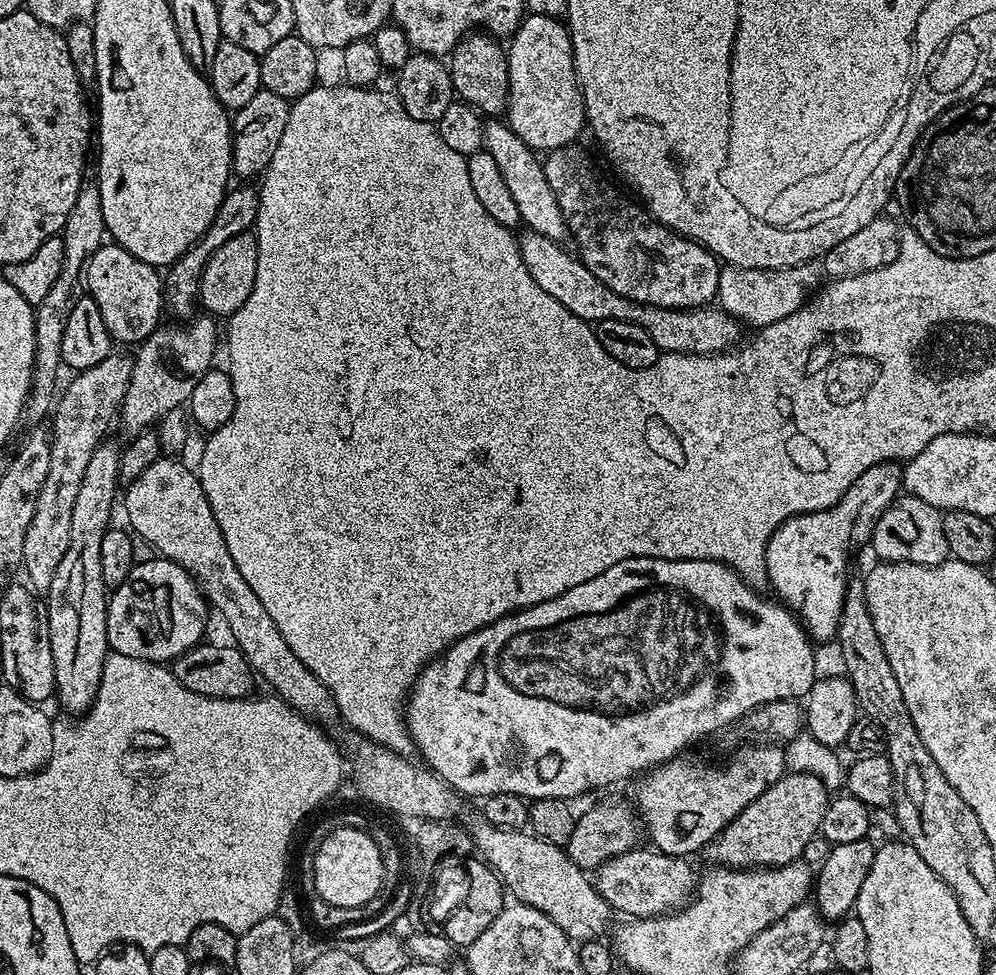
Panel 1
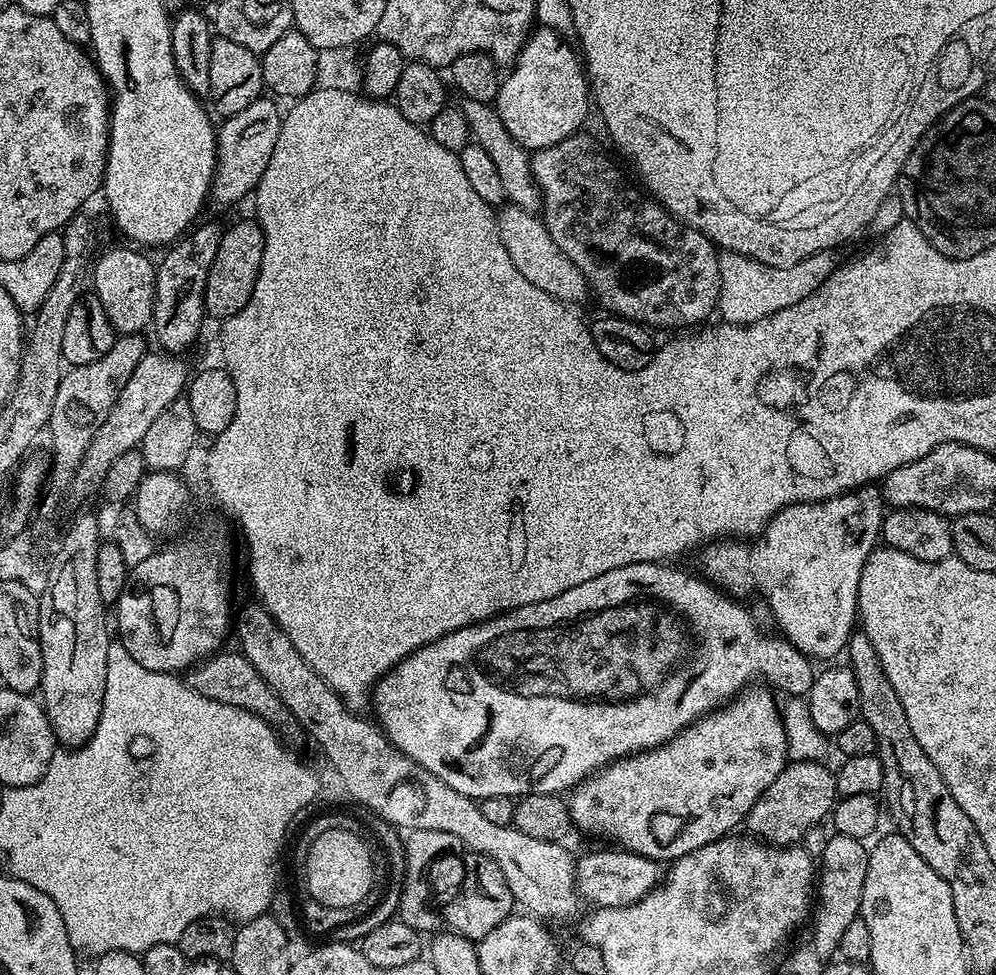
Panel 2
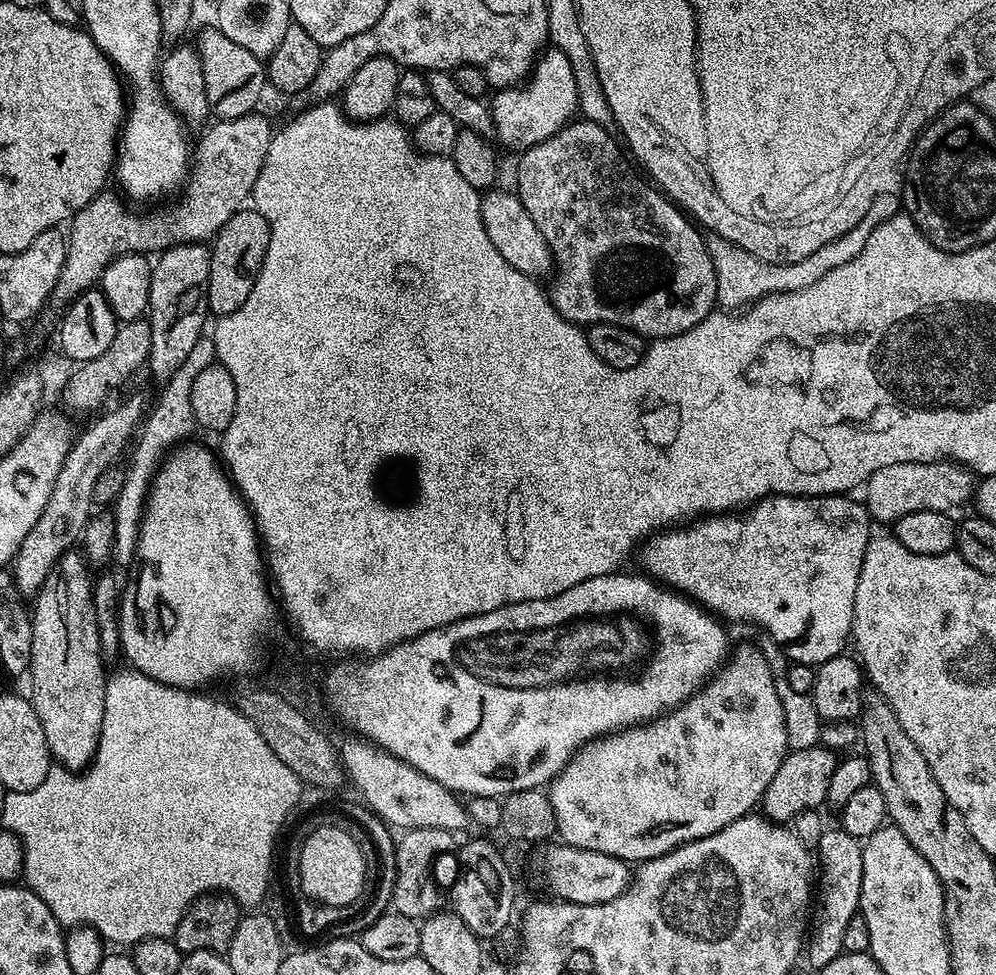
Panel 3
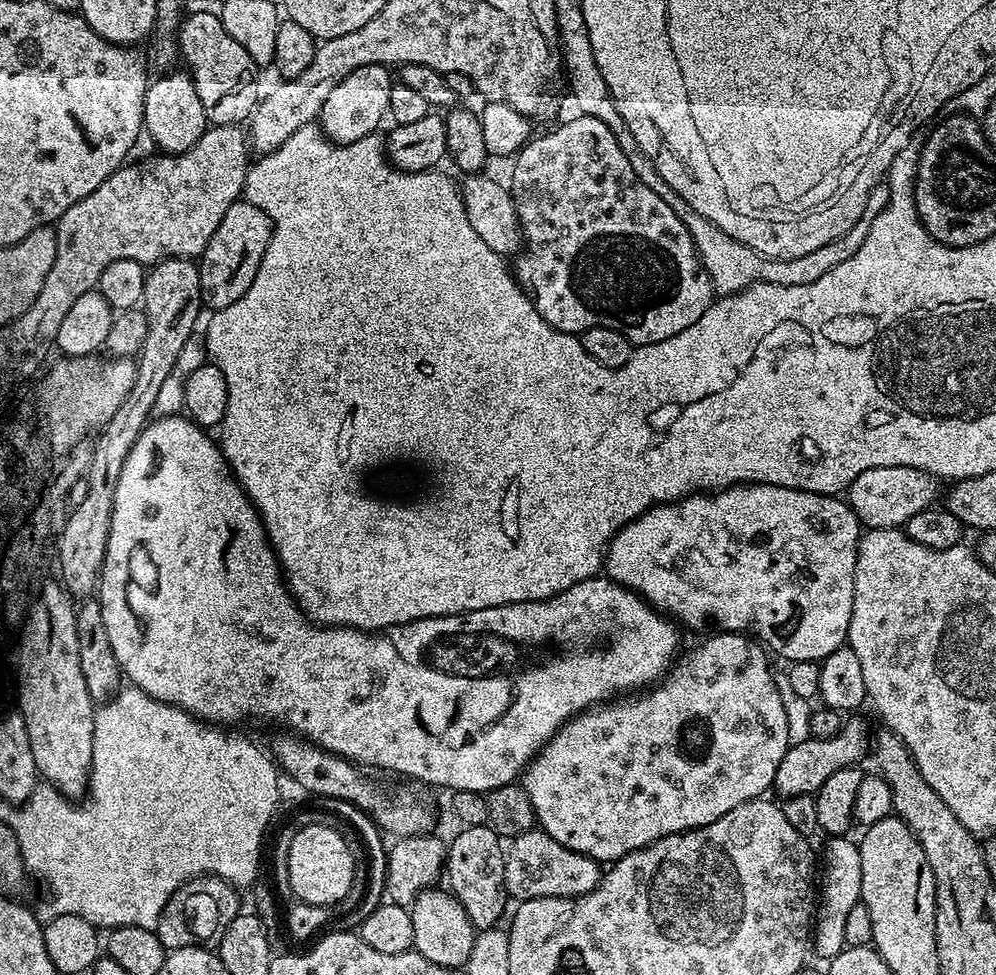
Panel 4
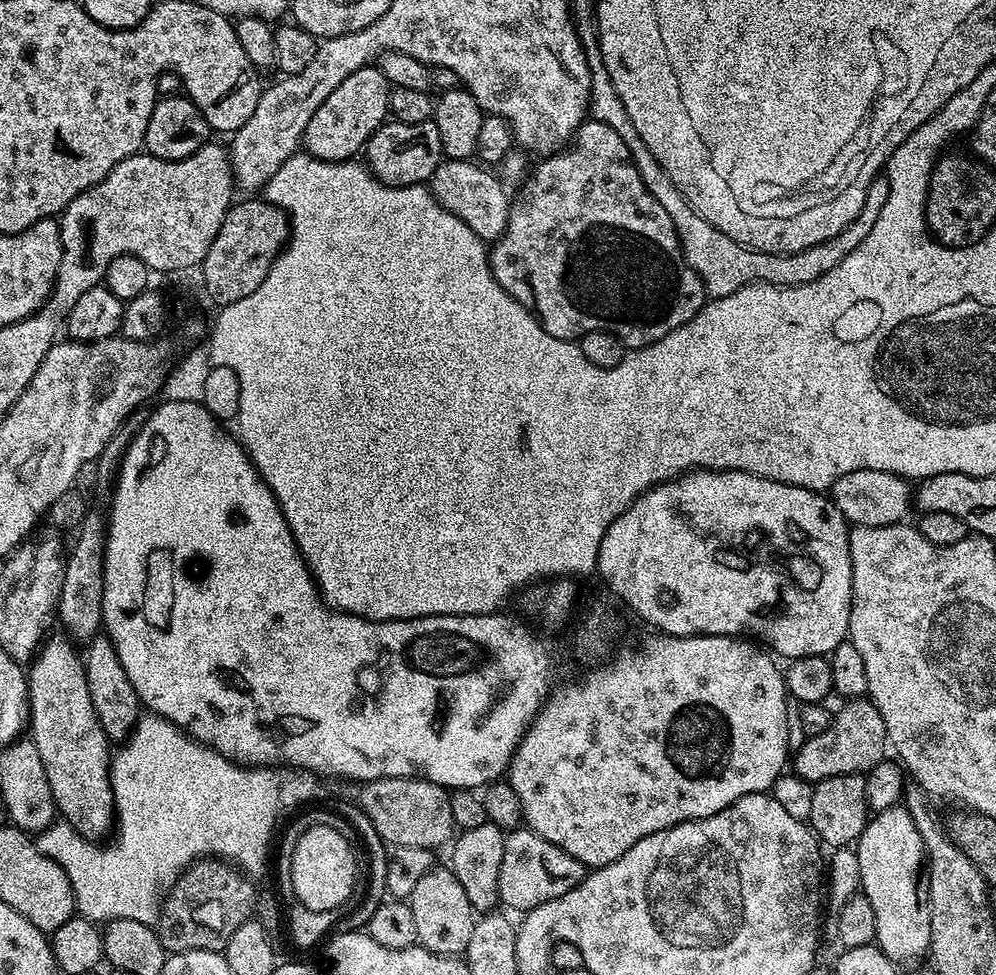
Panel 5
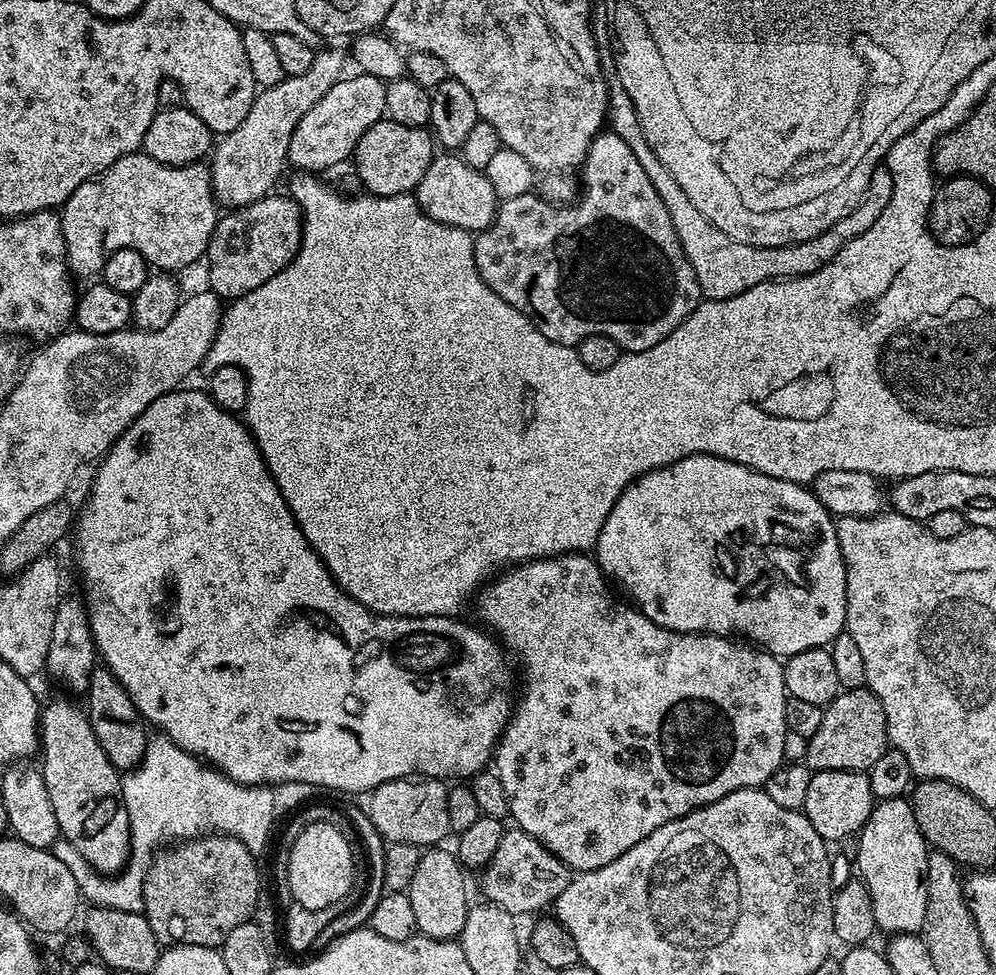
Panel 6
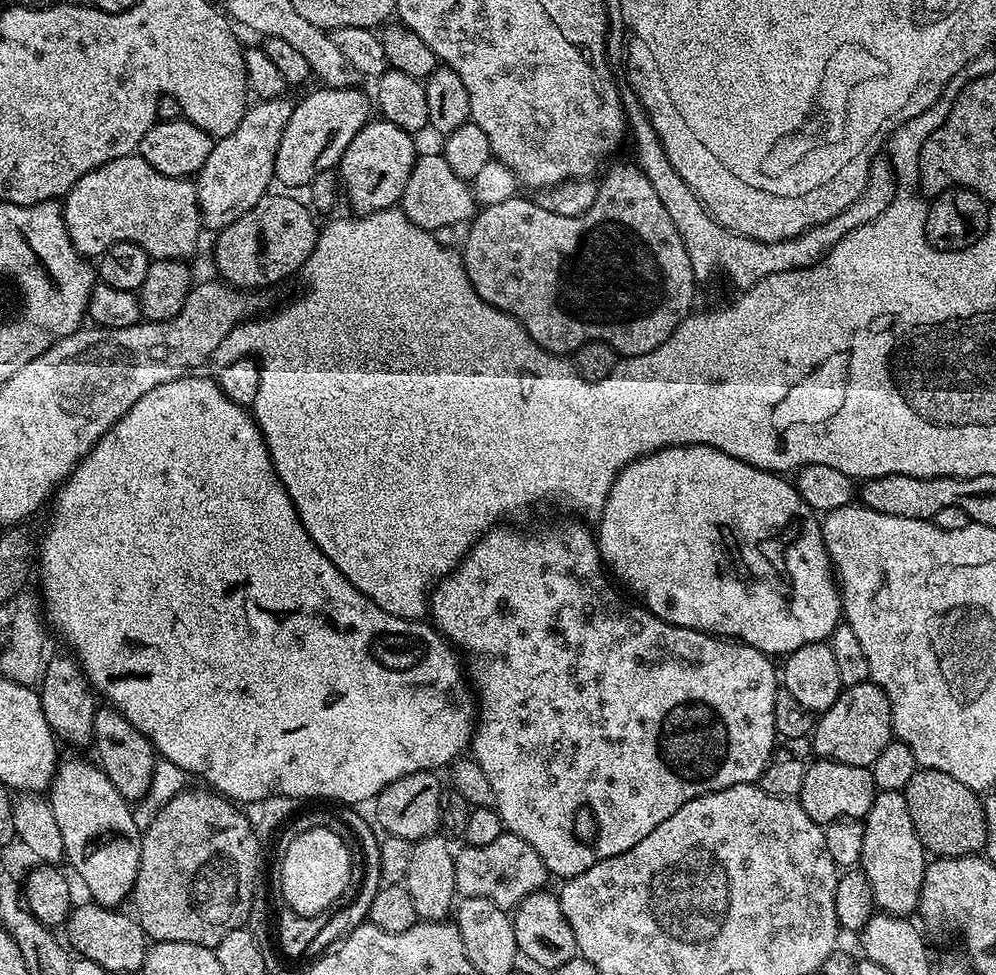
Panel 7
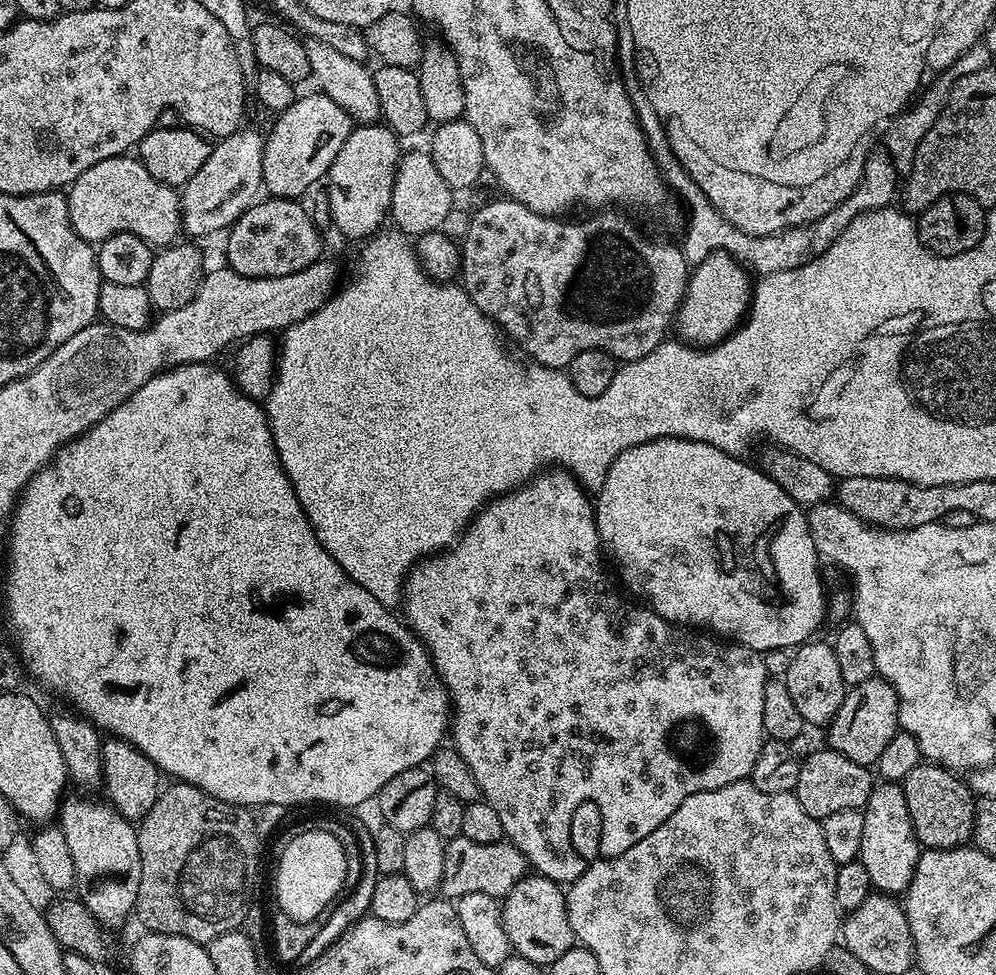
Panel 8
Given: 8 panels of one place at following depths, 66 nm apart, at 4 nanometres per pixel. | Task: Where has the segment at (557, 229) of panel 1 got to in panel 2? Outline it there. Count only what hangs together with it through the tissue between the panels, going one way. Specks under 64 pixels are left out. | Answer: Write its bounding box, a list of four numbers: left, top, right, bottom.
[458,98,542,213]

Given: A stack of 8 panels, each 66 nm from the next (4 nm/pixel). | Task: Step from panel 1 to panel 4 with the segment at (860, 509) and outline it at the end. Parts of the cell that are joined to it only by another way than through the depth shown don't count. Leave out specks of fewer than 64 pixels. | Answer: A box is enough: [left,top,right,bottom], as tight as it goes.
[603,482,862,662]

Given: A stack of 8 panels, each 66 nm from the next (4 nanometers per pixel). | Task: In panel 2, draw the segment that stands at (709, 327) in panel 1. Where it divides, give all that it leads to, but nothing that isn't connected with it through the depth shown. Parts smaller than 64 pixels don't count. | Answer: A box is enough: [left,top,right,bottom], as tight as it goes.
[498,204,589,306]

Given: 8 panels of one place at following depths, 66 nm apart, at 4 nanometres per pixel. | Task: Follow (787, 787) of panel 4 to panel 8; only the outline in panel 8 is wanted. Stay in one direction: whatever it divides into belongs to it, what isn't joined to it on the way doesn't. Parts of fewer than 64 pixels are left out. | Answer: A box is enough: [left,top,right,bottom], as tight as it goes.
[826,675,899,766]

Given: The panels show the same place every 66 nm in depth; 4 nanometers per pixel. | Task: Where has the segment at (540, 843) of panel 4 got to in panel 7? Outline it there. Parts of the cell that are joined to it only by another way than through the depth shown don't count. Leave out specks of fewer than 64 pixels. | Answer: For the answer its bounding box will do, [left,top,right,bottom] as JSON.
[454,830,550,910]

